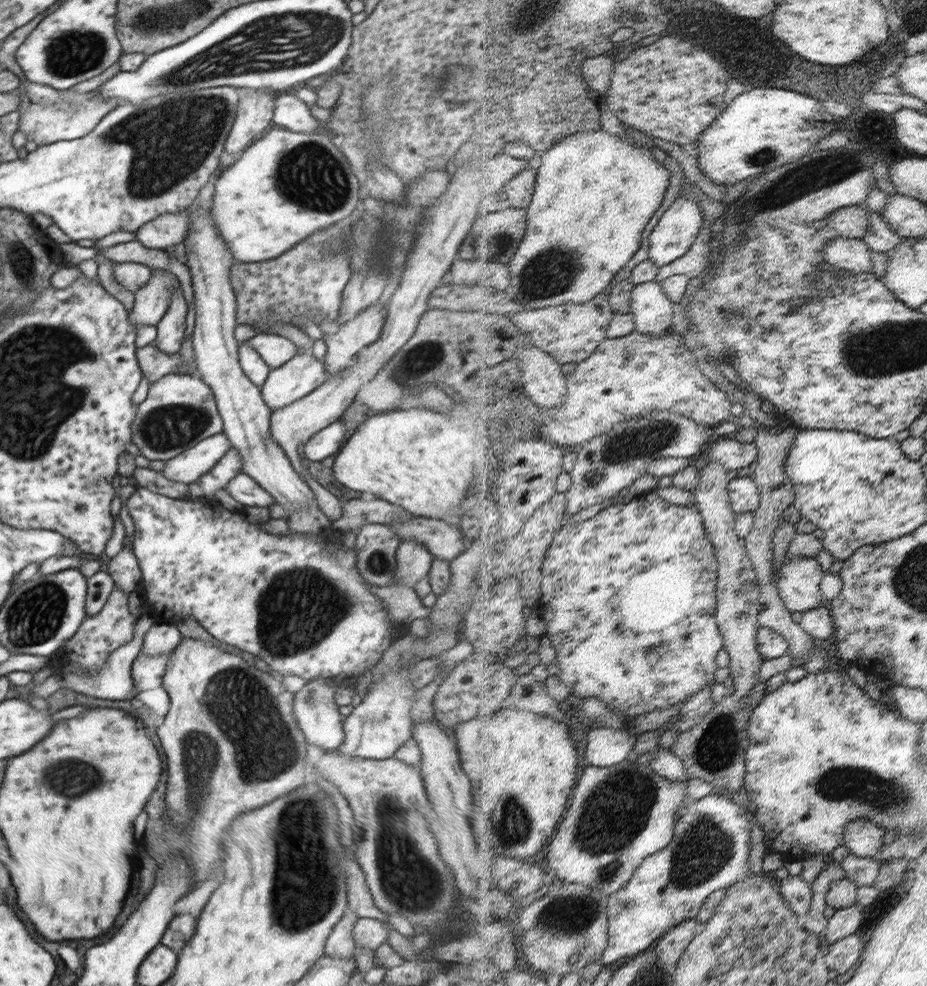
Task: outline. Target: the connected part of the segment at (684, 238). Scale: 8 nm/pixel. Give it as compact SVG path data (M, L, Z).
M681 192L649 236L649 258L663 267L686 256L699 239L705 219L697 198Z

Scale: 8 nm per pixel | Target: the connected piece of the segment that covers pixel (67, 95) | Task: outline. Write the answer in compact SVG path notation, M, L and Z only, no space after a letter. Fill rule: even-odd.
M60 91L60 98L56 103L30 103L26 113L19 115L17 131L26 135L27 142L36 146L54 144L61 140L74 140L87 136L99 124L99 122L114 110L119 104L116 97L102 97L98 91L84 92Z

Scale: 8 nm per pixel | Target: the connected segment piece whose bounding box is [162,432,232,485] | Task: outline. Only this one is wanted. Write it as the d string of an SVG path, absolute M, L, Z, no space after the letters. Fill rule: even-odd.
M223 432L212 435L166 461L162 472L166 478L174 481L189 485L196 483L218 464L231 447Z

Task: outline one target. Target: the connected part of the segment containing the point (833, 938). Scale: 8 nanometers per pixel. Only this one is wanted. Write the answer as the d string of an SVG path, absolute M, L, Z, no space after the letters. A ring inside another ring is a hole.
M856 903L852 907L837 909L837 912L830 918L829 929L826 932L824 941L830 945L858 932L858 928L864 922L863 905Z

